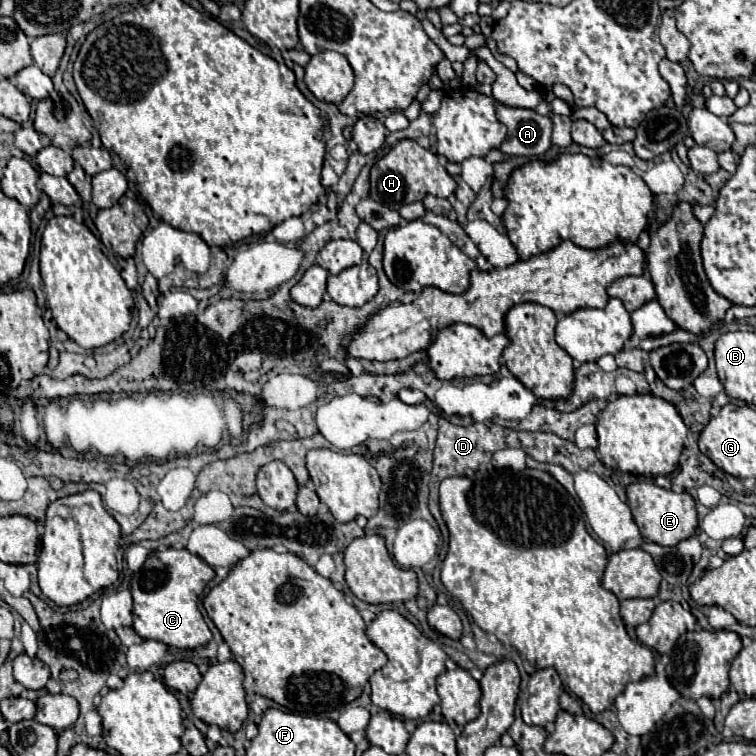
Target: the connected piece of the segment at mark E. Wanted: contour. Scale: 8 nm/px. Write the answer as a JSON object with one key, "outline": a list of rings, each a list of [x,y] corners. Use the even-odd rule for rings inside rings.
{"outline":[[[635,482],[627,486],[627,504],[633,512],[633,520],[645,540],[651,540],[661,546],[675,546],[677,542],[693,536],[697,532],[697,510],[695,500],[687,492],[673,492],[659,488],[653,482]]]}

